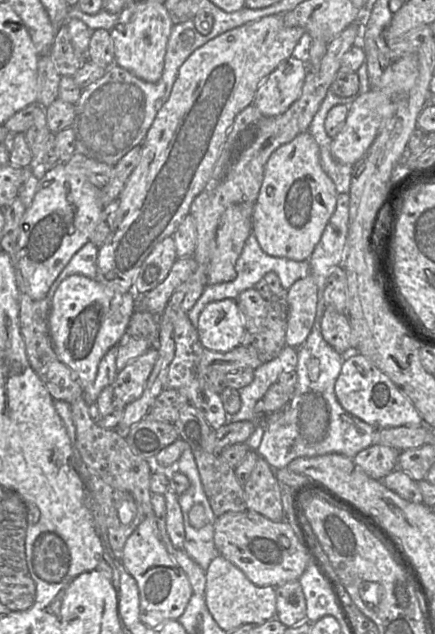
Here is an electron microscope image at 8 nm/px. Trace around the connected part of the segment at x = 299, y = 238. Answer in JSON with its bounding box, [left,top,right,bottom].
[252,132,337,261]

